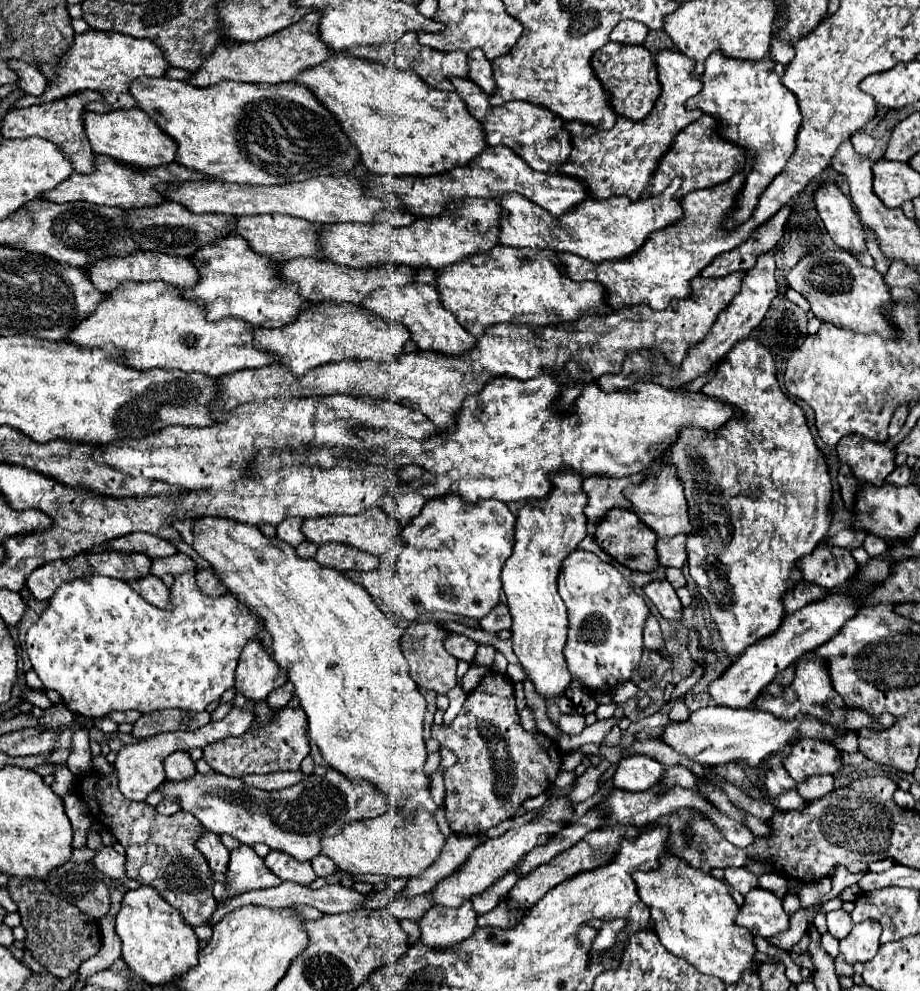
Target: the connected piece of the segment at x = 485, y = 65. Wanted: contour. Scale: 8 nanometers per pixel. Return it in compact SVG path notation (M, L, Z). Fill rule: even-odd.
M474 49L468 53L468 63L470 63L470 79L484 91L484 93L492 93L496 89L494 85L494 71L490 61L486 59L486 55L480 49Z

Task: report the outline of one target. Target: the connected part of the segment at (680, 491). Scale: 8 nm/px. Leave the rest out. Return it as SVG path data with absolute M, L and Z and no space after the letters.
M662 461L658 473L648 473L640 485L626 487L624 497L632 503L632 509L640 517L640 521L646 523L652 531L656 531L658 537L674 537L678 533L692 533L692 521L688 517L684 485L672 463Z

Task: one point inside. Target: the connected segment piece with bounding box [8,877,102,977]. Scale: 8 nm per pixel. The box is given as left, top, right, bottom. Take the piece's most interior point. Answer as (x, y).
(61, 937)

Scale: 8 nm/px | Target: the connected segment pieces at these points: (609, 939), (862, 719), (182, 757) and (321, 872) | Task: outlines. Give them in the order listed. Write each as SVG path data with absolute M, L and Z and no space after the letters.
M614 919L614 921L594 921L592 923L596 929L598 929L598 935L594 939L594 953L600 953L600 951L606 951L610 947L614 947L616 943L616 935L620 929L624 929L626 921L624 919Z
M848 709L848 715L846 715L846 729L854 729L854 731L858 731L858 729L862 729L862 727L866 727L866 725L874 725L872 723L872 719L864 713L864 711L860 711L860 709Z
M176 751L176 753L168 755L164 759L164 769L166 769L166 779L170 779L170 781L186 781L196 775L194 761L184 751Z
M318 855L310 863L312 863L312 867L314 867L314 871L316 871L318 877L326 877L326 875L338 871L338 867L334 865L334 861L330 857L326 857L326 855Z

